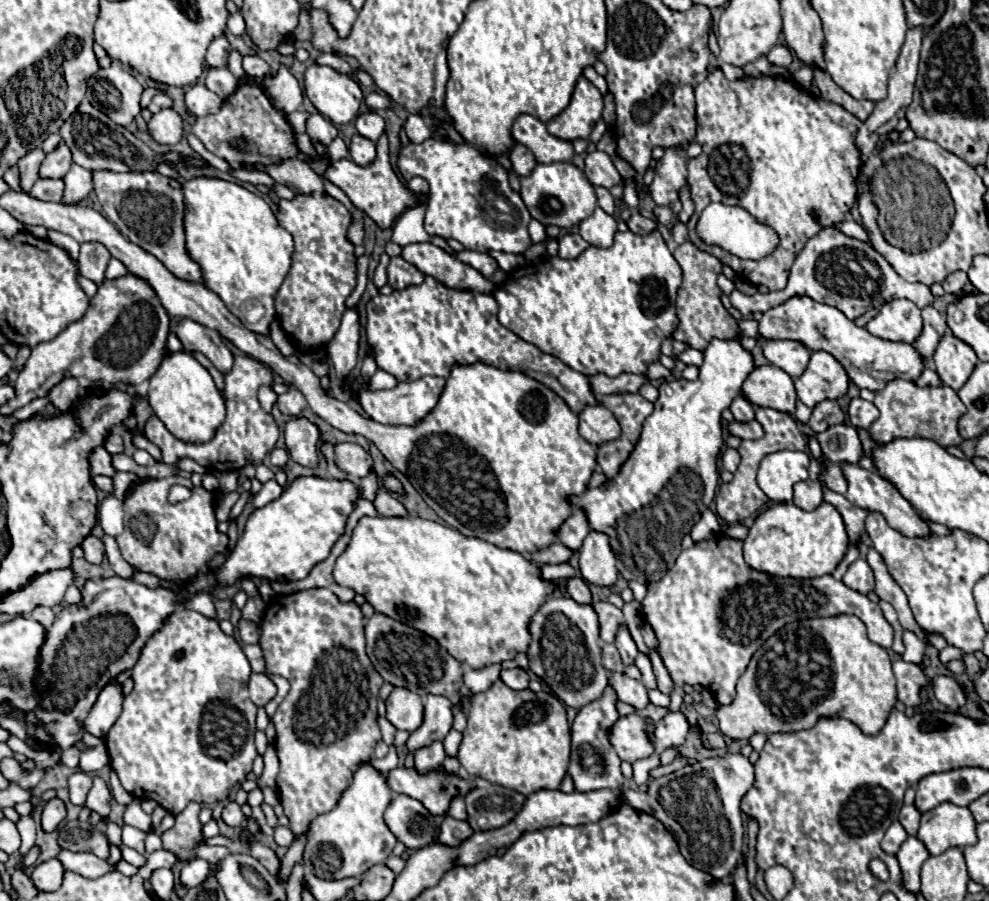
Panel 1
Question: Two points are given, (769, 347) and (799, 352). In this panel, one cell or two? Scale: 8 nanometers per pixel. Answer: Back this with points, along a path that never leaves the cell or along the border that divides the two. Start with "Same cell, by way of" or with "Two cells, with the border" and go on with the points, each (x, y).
Same cell, by way of (788, 352)

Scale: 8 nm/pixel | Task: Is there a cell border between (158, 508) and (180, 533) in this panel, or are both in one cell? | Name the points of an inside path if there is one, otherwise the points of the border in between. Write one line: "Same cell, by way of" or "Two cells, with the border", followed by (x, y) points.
Same cell, by way of (177, 514)

